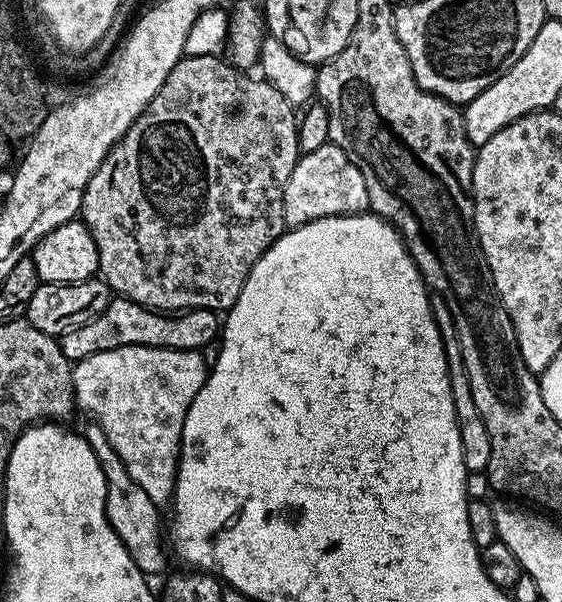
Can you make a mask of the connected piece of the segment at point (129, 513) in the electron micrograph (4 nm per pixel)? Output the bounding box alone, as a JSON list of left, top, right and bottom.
[84,426,166,577]

